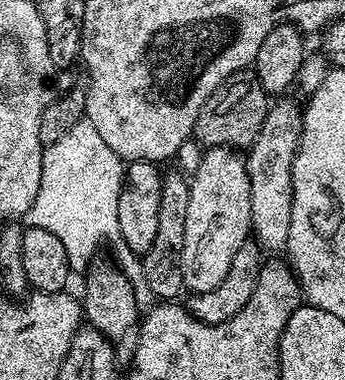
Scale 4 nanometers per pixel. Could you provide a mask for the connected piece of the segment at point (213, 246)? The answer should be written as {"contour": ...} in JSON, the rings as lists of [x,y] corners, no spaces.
{"contour":[[[229,145],[211,146],[190,178],[188,217],[184,219],[184,248],[180,260],[183,287],[190,294],[207,294],[228,276],[236,251],[252,231],[252,188],[246,158]]]}

